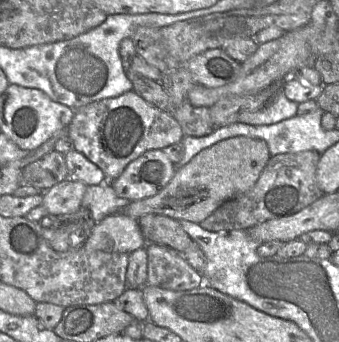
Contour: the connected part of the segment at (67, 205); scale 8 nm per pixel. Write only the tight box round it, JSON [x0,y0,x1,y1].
[42,179,87,214]

